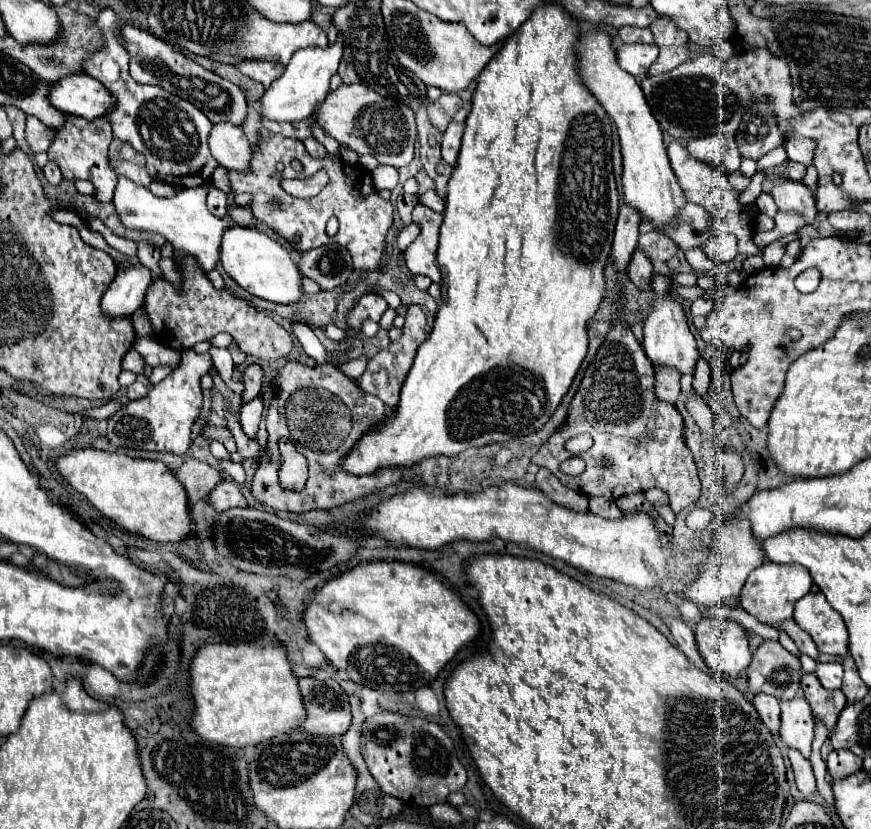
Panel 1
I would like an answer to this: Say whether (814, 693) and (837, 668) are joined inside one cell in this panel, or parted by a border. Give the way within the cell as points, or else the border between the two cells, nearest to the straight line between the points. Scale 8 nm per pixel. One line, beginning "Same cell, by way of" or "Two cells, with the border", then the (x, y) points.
Two cells, with the border (814, 674), (817, 676), (817, 679), (819, 679), (820, 684), (823, 685), (825, 689), (841, 690)

